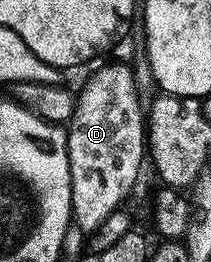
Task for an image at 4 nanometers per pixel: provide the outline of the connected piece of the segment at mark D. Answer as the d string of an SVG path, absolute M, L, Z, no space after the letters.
M108 62L105 66L100 66L84 82L80 94L75 95L76 107L72 113L72 119L66 123L66 133L68 135L68 163L70 164L70 184L72 185L72 222L74 226L83 232L94 232L115 210L121 209L125 204L124 197L132 190L132 185L136 182L136 177L140 174L140 161L146 158L146 110L142 105L139 92L135 86L135 76L132 66L127 62Z

